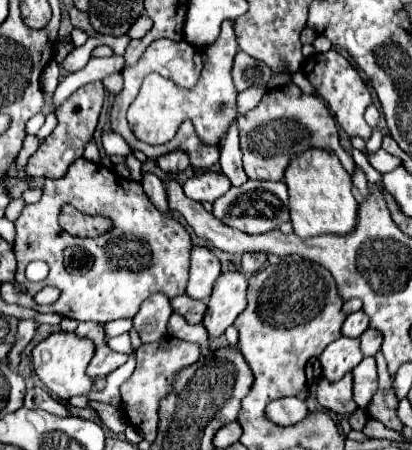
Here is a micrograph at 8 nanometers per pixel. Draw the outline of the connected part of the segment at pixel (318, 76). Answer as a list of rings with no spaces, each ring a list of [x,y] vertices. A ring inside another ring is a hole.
[[[328,50],[324,54],[312,54],[312,58],[306,58],[302,70],[304,70],[306,78],[316,86],[318,96],[328,104],[330,112],[336,116],[336,120],[344,128],[344,132],[348,136],[358,134],[364,140],[368,140],[372,130],[364,120],[364,112],[372,104],[372,96],[370,96],[370,90],[366,88],[364,80],[360,78],[360,74],[356,72],[356,68],[340,52]]]

